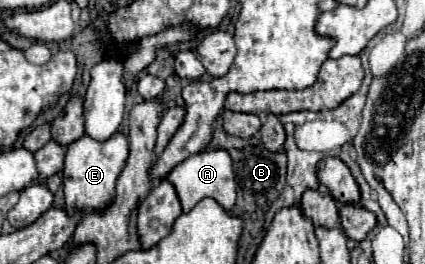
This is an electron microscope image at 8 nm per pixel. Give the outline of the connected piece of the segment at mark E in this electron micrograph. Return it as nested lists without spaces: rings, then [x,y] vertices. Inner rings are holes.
[[[114,133],[106,141],[90,139],[82,135],[74,143],[66,147],[64,159],[64,197],[66,197],[66,211],[72,215],[78,209],[104,209],[114,199],[116,179],[122,173],[128,159],[128,139],[124,133]]]

